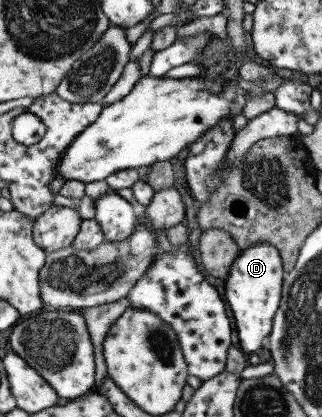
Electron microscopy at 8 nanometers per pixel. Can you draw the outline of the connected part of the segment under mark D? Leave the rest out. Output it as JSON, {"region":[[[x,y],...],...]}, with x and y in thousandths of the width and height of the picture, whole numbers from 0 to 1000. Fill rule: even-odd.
{"region":[[[789,585],[776,595],[742,600],[727,619],[711,657],[696,669],[696,717],[727,760],[727,782],[739,791],[739,825],[755,847],[795,844],[820,835],[842,791],[845,760],[866,731],[882,645],[863,600],[839,585]]]}

